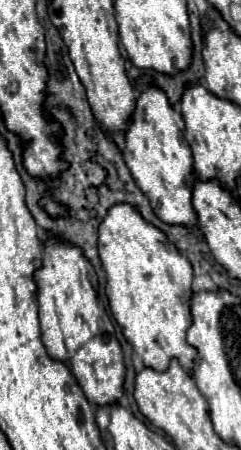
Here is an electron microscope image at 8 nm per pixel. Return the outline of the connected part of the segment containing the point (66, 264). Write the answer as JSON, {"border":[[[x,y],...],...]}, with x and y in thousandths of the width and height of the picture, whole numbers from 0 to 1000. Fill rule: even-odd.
{"border":[[[195,538],[178,551],[178,591],[145,604],[145,627],[162,636],[170,756],[195,787],[295,822],[378,898],[485,898],[510,876],[519,804],[477,729],[402,658],[402,613],[378,582],[311,547]]]}

